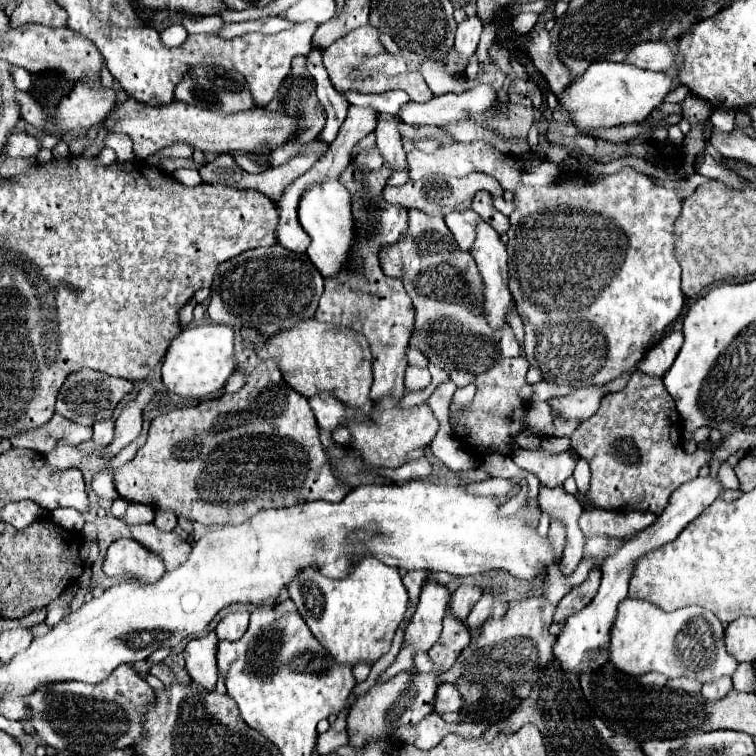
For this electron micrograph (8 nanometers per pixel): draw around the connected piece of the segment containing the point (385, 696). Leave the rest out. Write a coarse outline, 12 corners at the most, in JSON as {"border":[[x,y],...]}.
{"border":[[407,671],[359,695],[349,745],[433,713],[441,671]]}

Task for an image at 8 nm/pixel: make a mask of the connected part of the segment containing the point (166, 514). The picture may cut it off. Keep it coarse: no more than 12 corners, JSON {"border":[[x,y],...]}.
{"border":[[157,509],[153,523],[163,531],[173,531],[177,515]]}

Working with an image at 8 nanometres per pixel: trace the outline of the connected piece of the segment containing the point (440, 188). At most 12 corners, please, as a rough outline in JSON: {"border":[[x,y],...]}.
{"border":[[487,173],[463,179],[429,175],[401,187],[383,199],[429,215],[471,207],[477,191],[501,197]]}

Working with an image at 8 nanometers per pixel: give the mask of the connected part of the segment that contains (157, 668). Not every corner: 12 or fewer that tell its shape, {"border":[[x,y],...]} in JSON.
{"border":[[153,663],[151,675],[165,685],[175,681],[173,671],[165,663]]}

